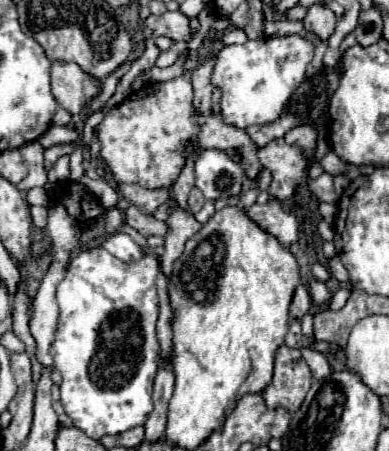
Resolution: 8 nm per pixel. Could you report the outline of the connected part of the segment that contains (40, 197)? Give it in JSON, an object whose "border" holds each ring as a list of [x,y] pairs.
{"border":[[[42,187],[30,189],[30,191],[26,193],[26,199],[28,199],[30,205],[42,205],[42,207],[48,205],[48,199],[46,199],[46,193],[42,191]]]}

